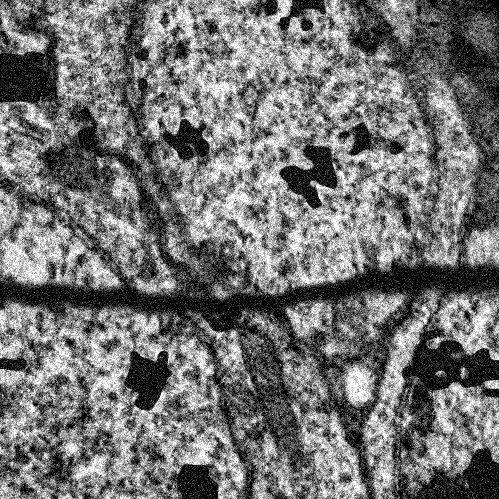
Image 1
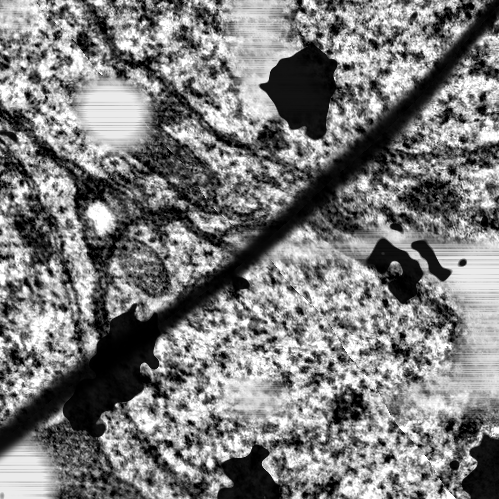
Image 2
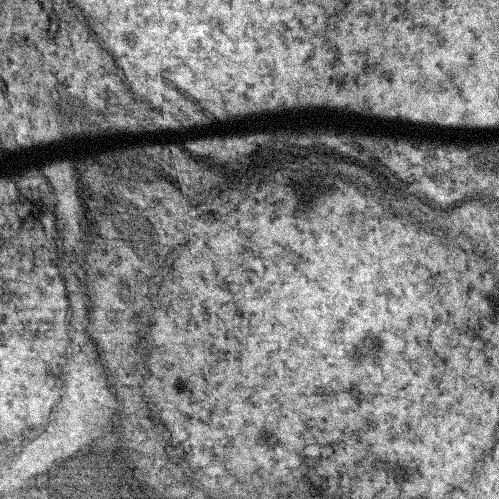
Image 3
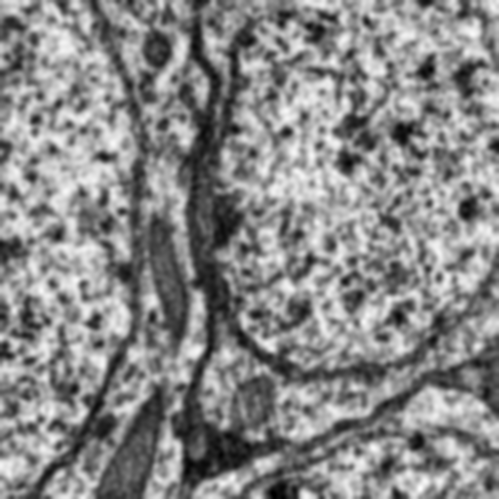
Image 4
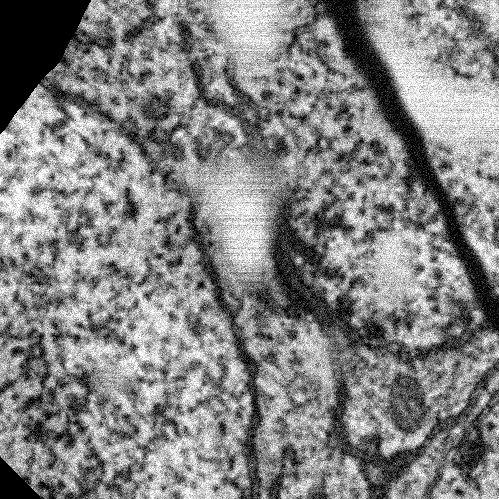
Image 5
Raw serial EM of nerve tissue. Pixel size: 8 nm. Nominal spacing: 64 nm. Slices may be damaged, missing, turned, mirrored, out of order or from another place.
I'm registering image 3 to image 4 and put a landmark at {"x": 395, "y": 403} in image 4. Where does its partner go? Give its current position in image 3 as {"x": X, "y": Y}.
{"x": 95, "y": 360}

